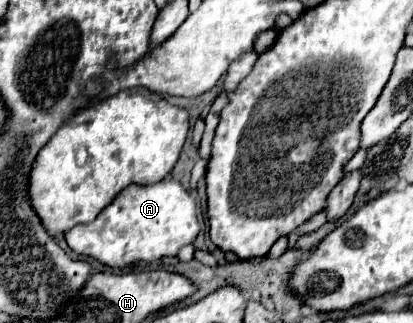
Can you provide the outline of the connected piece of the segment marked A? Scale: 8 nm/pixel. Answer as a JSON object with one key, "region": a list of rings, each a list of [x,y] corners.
{"region":[[[160,180],[152,186],[140,186],[132,184],[124,188],[90,224],[78,224],[72,230],[64,234],[70,250],[76,254],[92,256],[98,262],[110,266],[110,268],[126,268],[134,262],[154,262],[160,260],[162,256],[176,256],[178,250],[186,244],[192,244],[200,232],[200,222],[198,222],[198,204],[196,198],[176,180]]]}

